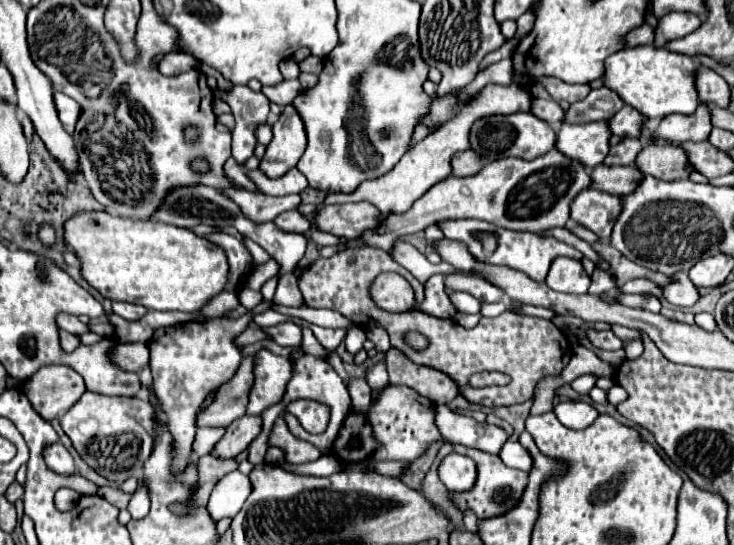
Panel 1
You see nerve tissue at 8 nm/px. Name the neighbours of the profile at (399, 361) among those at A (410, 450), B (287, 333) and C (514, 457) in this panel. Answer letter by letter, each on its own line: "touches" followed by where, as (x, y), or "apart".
A: touches (415, 391)
B: apart
C: apart

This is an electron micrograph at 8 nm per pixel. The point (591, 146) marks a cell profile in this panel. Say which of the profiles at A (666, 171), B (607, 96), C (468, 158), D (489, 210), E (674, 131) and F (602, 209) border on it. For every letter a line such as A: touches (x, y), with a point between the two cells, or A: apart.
A: apart
B: touches (586, 122)
C: apart
D: touches (573, 158)
E: apart
F: apart

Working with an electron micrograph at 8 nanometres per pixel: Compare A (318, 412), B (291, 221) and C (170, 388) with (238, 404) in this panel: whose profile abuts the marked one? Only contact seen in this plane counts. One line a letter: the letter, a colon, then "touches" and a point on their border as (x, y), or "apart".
A: apart
B: apart
C: touches (232, 375)

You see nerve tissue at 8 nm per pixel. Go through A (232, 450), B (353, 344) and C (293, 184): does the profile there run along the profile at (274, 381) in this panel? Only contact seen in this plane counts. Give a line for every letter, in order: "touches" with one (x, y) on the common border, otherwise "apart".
A: touches (253, 414)
B: apart
C: apart

